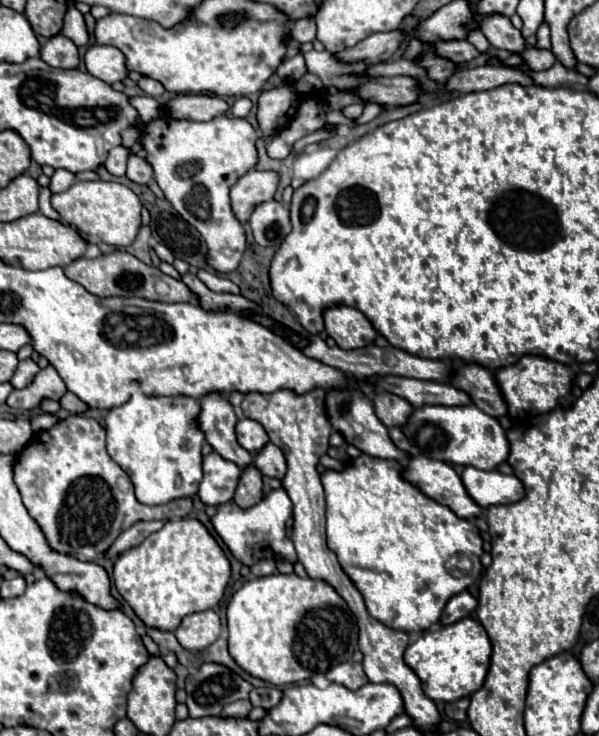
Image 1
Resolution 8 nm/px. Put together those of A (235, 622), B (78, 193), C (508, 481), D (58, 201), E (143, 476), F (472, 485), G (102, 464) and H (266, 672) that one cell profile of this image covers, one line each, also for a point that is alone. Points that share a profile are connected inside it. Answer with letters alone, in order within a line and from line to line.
A H
B D
C F
E
G

